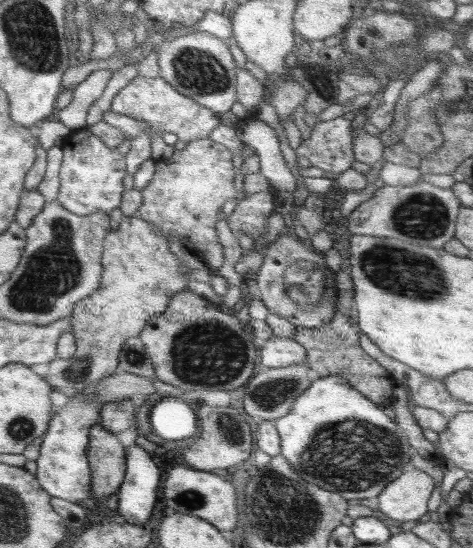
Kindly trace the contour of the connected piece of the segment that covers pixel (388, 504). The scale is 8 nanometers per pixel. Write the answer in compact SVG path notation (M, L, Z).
M409 467L377 496L379 512L401 523L418 520L428 512L434 490L436 485L432 476Z

